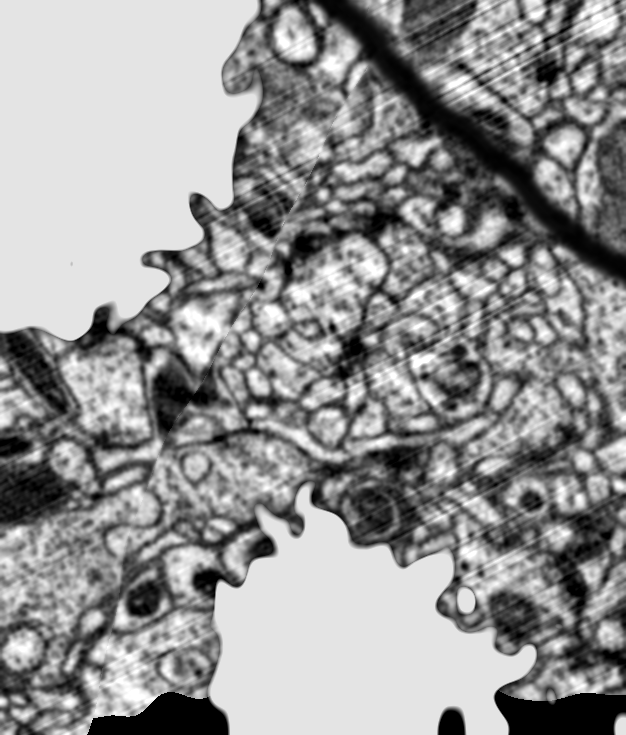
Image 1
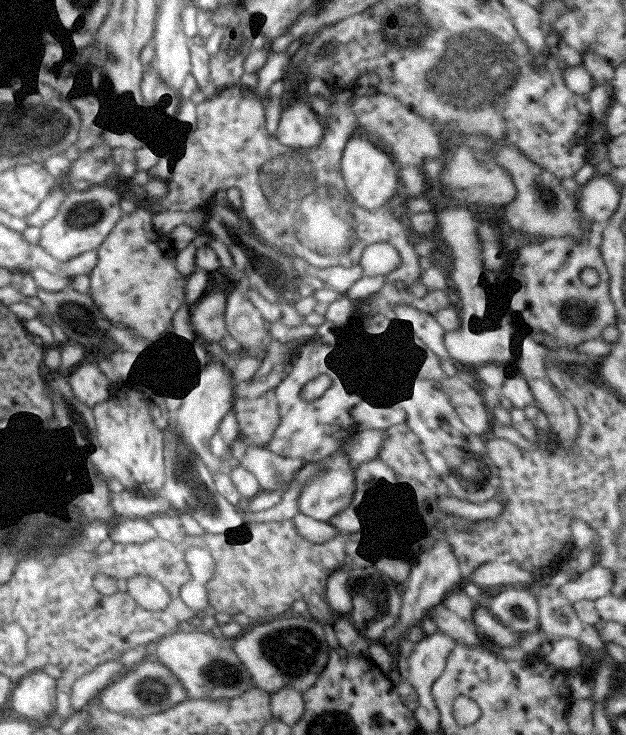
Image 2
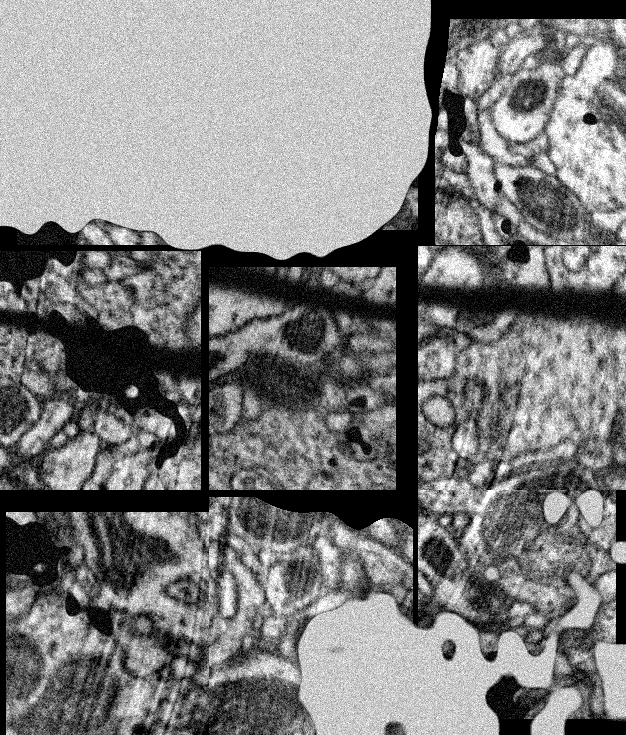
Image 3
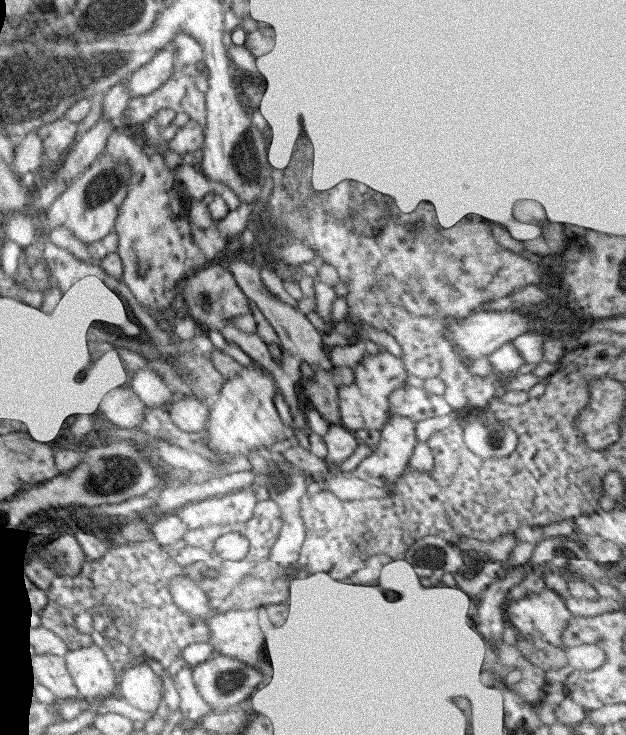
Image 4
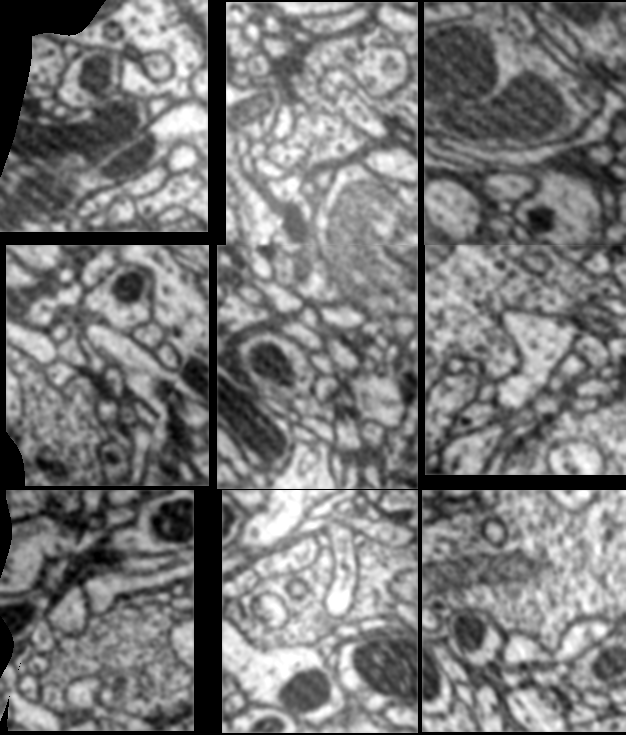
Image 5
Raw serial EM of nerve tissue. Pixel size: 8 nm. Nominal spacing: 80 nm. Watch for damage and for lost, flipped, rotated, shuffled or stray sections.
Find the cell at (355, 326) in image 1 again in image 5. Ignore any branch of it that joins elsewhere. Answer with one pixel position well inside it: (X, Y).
(448, 398)

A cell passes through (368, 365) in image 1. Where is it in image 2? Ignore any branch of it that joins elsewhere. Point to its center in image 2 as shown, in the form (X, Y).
(401, 452)

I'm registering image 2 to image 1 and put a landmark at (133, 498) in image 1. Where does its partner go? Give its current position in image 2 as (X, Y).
(152, 549)

